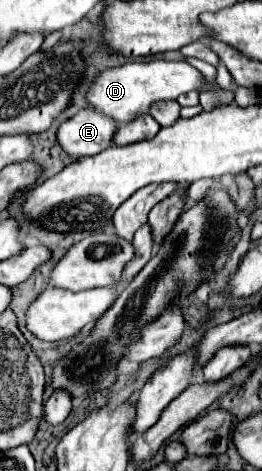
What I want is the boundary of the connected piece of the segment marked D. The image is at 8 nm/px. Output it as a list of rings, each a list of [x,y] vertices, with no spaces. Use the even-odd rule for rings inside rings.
[[[127,62],[117,68],[103,70],[95,76],[93,84],[89,86],[85,100],[89,108],[103,112],[111,120],[115,120],[119,126],[125,122],[135,120],[137,116],[149,112],[149,106],[159,100],[177,100],[177,96],[187,94],[191,90],[199,90],[203,82],[203,76],[199,70],[195,70],[189,62]]]

